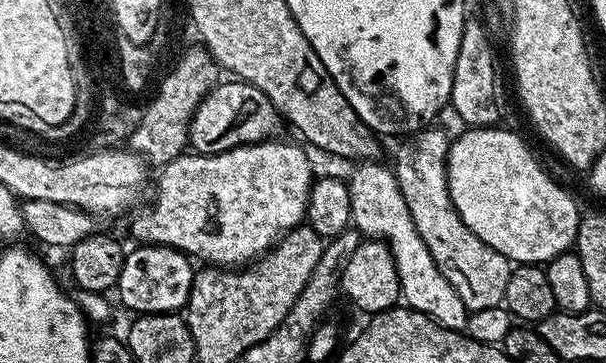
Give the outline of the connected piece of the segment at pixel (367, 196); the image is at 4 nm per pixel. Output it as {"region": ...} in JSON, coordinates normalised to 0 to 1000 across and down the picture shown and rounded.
{"region":[[[597,446],[586,463],[591,466],[574,485],[584,570],[583,625],[599,653],[642,672],[657,758],[657,799],[668,846],[713,876],[729,904],[767,906],[777,857],[766,843],[759,810],[746,799],[746,777],[726,755],[713,700],[706,700],[706,678],[700,678],[700,656],[693,656],[686,612],[680,612],[680,590],[673,590],[673,556],[667,556],[667,534],[660,534],[649,460],[637,455],[635,463],[630,446]]]}

